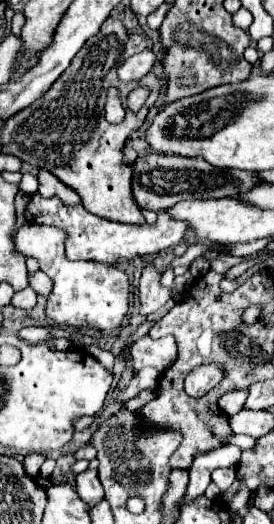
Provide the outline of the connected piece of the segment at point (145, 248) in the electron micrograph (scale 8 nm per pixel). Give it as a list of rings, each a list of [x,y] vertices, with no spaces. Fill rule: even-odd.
[[[38,193],[30,197],[28,209],[26,209],[26,219],[34,223],[44,223],[50,227],[58,227],[60,231],[66,233],[66,257],[72,261],[78,259],[90,259],[98,263],[118,263],[118,261],[128,261],[134,259],[136,255],[146,255],[146,253],[158,253],[164,249],[170,249],[178,245],[184,239],[184,233],[188,231],[188,223],[174,219],[172,215],[158,213],[158,219],[154,225],[126,225],[126,223],[116,223],[98,215],[88,213],[82,205],[76,207],[66,207],[60,203],[60,199],[44,199]]]

